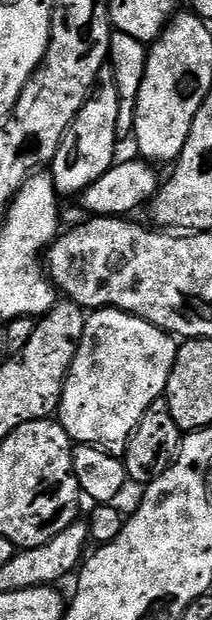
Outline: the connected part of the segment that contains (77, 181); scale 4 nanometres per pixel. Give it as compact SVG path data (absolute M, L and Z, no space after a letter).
M107 65L100 69L94 90L64 133L60 149L56 149L56 157L48 168L59 196L81 196L83 191L88 190L96 181L100 181L100 177L104 177L104 173L110 171L116 162L114 154L118 151L118 122L123 122L123 119L120 93L114 84L114 68Z

